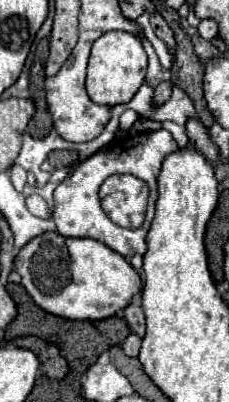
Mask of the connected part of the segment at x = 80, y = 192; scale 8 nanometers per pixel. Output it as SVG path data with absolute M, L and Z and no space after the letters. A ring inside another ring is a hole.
M165 129L159 131L143 131L137 135L133 145L121 143L109 151L99 151L95 155L91 155L89 159L81 161L75 171L59 183L59 187L55 189L55 209L53 209L53 219L57 225L57 233L63 237L77 237L77 239L97 239L101 243L105 243L109 249L113 249L115 253L123 255L123 257L131 257L131 255L143 255L147 251L145 245L145 235L149 231L153 213L155 213L155 201L157 201L157 175L161 169L161 161L165 159L165 155L169 155L171 151L177 149L177 143L173 141L171 133ZM115 173L133 173L135 177L143 179L149 189L149 207L147 207L145 221L139 229L123 229L119 225L115 225L105 211L99 205L99 187L101 183L115 175Z

